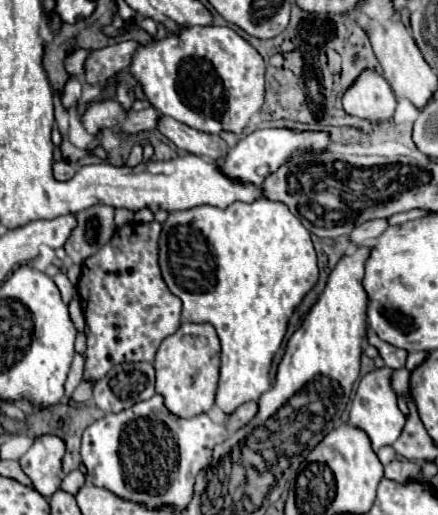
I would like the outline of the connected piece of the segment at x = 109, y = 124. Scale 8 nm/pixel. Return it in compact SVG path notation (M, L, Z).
M100 101L92 103L84 117L82 125L84 129L94 135L102 129L112 129L112 131L126 131L126 133L140 133L140 131L150 131L158 127L158 111L154 107L148 107L144 111L134 111L126 113L118 101Z

